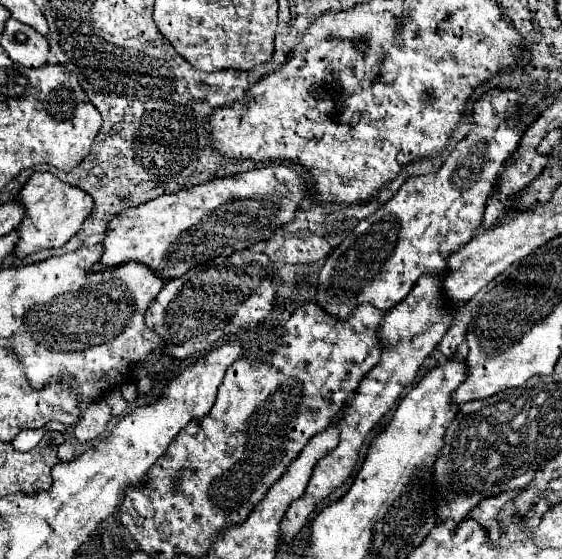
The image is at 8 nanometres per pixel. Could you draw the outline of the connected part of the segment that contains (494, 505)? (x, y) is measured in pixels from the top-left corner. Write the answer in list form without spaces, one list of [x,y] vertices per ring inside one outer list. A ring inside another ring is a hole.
[[[505,491],[501,495],[495,497],[487,497],[483,499],[483,503],[479,503],[479,507],[475,507],[475,511],[471,511],[471,519],[479,521],[491,537],[499,537],[499,527],[497,527],[497,513],[501,511],[501,505],[505,505],[507,501],[511,501],[517,495],[517,491]]]

